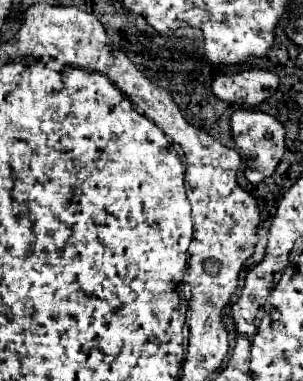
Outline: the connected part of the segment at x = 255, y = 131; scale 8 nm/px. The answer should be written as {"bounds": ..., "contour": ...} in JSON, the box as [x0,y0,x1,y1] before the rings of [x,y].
{"bounds":[230,108,286,184],"contour":[[[242,108],[232,114],[230,128],[232,128],[232,138],[236,140],[242,154],[248,158],[248,166],[244,170],[244,176],[248,178],[248,182],[258,184],[264,178],[272,176],[286,150],[286,130],[284,130],[282,122],[278,122],[274,116],[270,116],[262,110],[244,110]]]}

